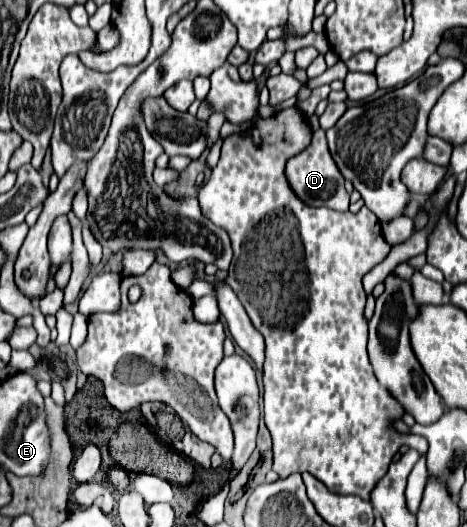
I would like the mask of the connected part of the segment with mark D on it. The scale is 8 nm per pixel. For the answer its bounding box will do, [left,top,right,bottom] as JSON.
[286,130,348,212]

